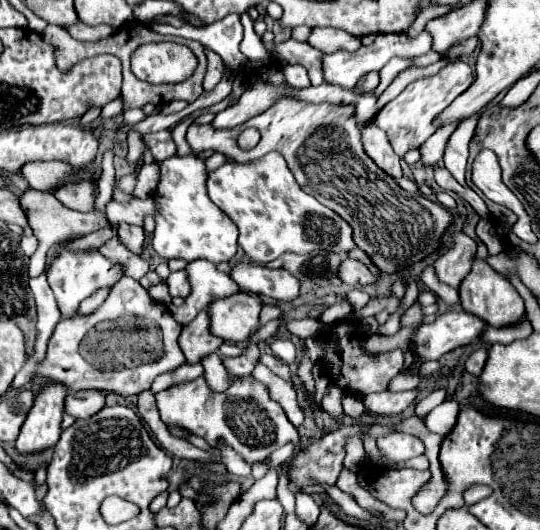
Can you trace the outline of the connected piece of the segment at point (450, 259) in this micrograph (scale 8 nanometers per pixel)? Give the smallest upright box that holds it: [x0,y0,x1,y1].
[434,231,476,287]

